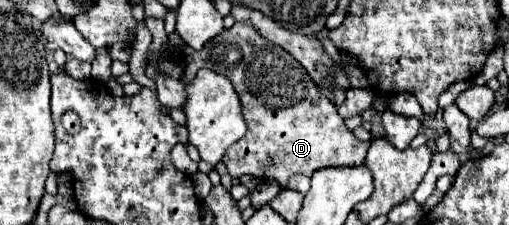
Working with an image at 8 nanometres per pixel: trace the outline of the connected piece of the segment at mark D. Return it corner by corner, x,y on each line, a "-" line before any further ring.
235,22
229,30
215,36
209,48
201,48
199,52
193,48
183,50
183,84
189,84
199,68
211,68
223,76
227,74
241,98
249,130
223,156
229,174
233,178
249,174
261,180
277,180
285,188
293,174
311,176
321,166
361,164
369,142
363,144
347,130
335,106
321,96
309,74
289,52
269,42
259,50
255,48
257,40
263,38
249,22

